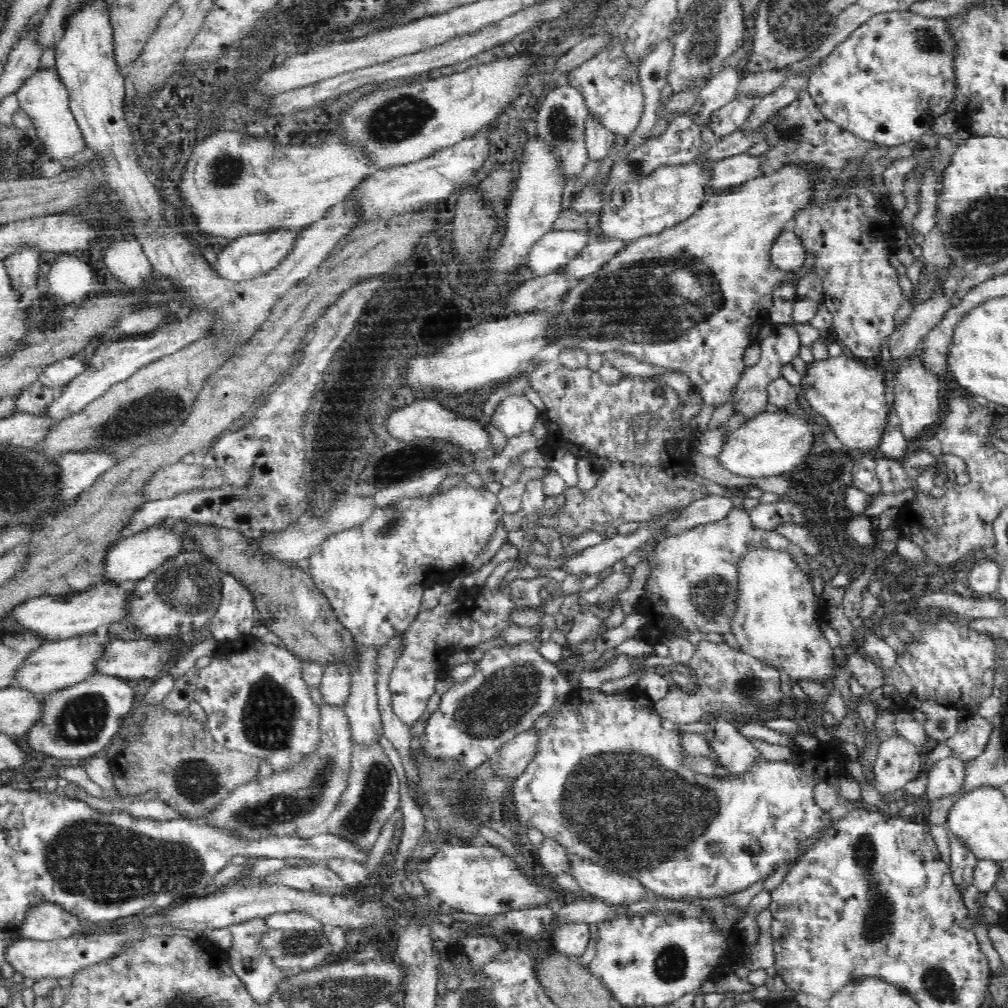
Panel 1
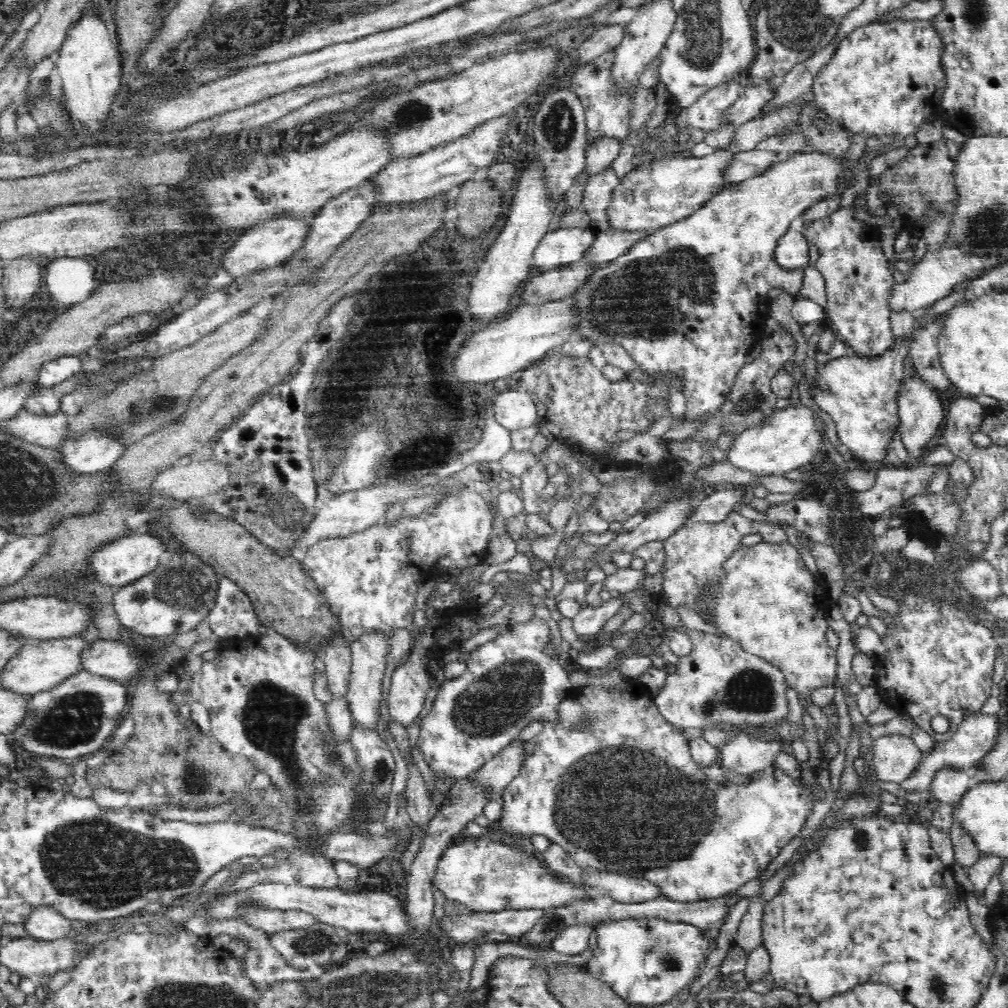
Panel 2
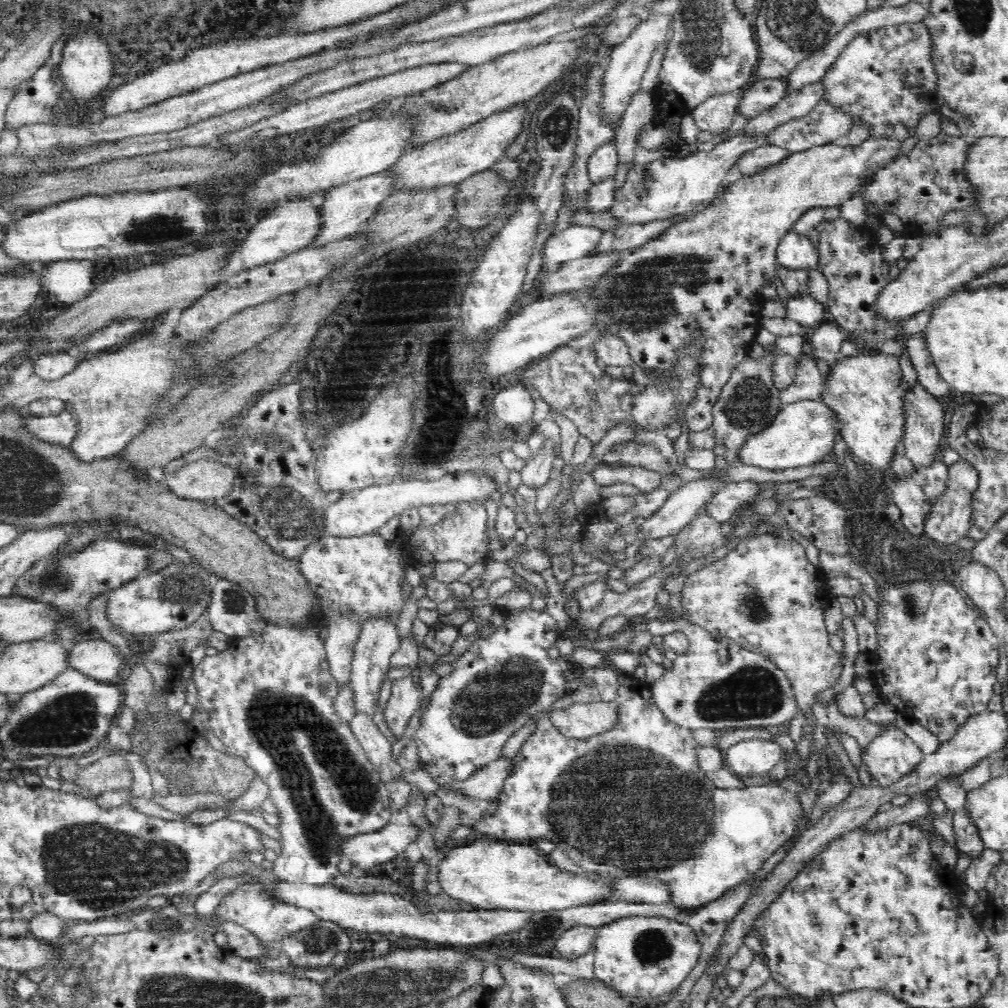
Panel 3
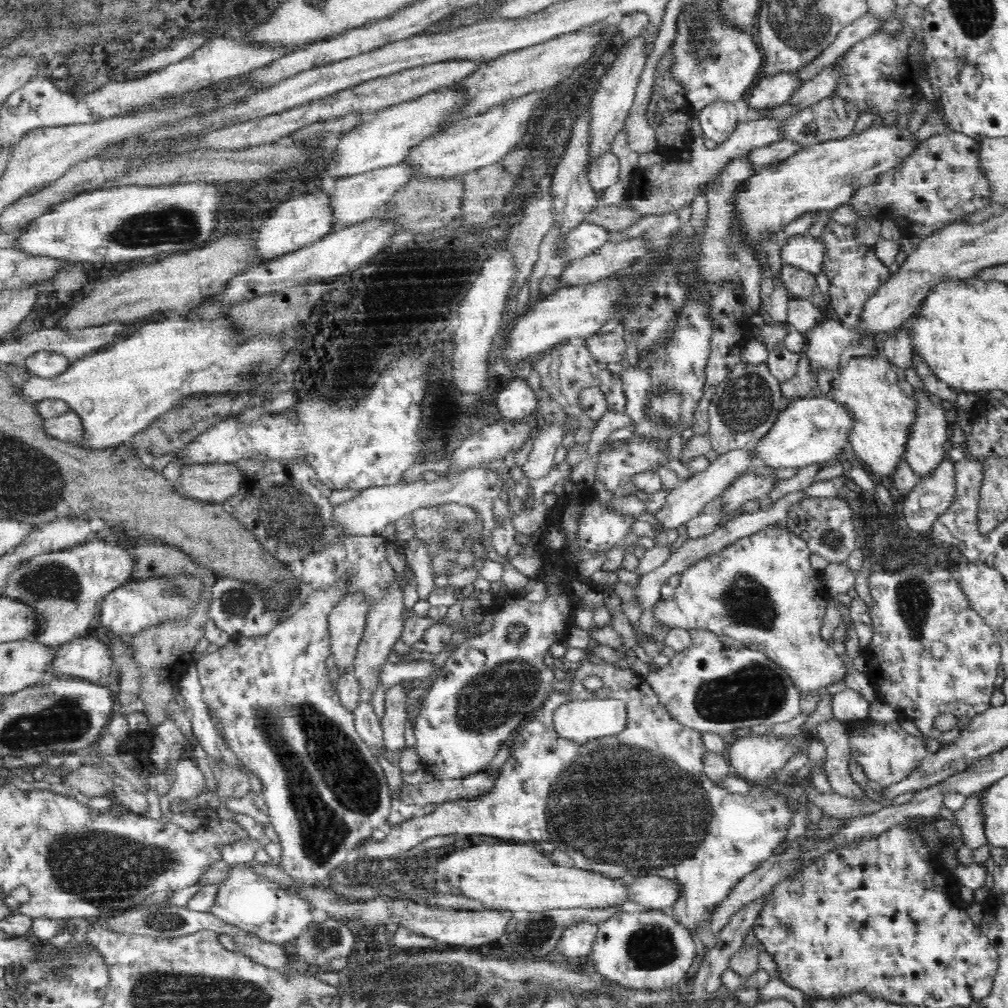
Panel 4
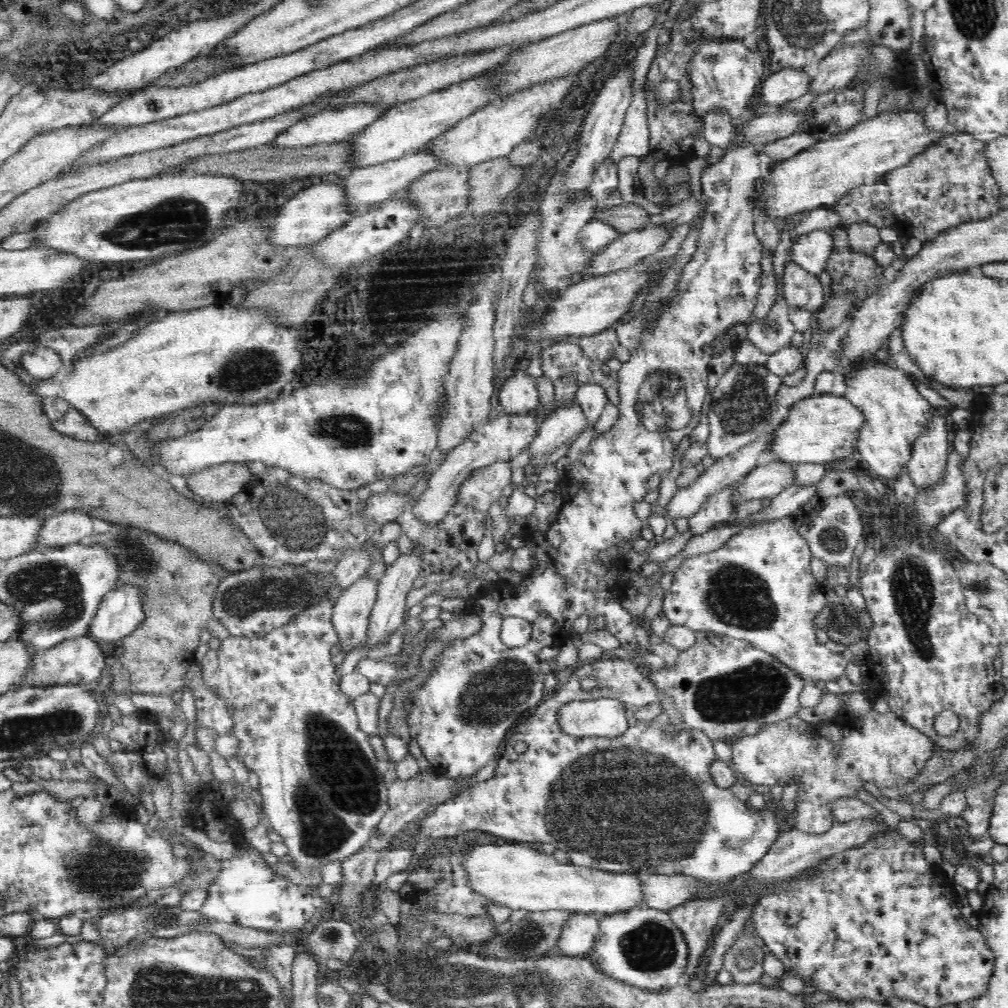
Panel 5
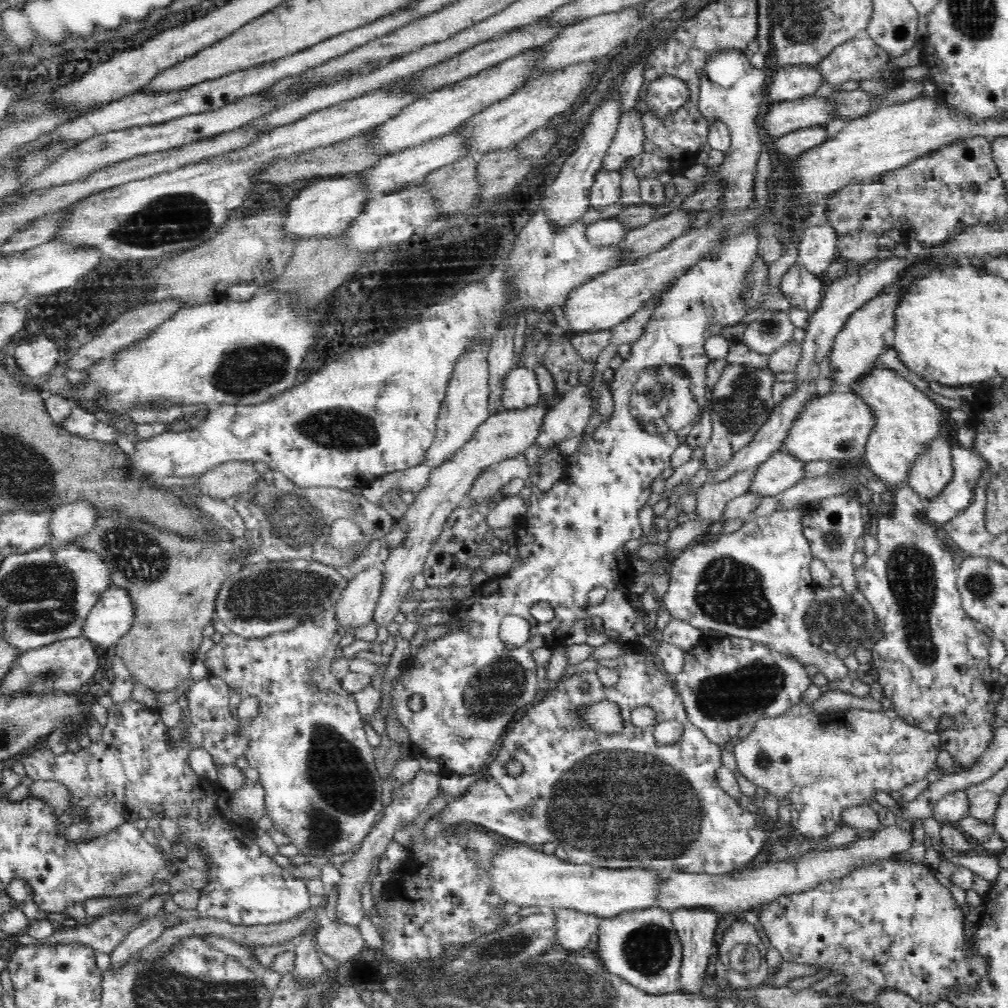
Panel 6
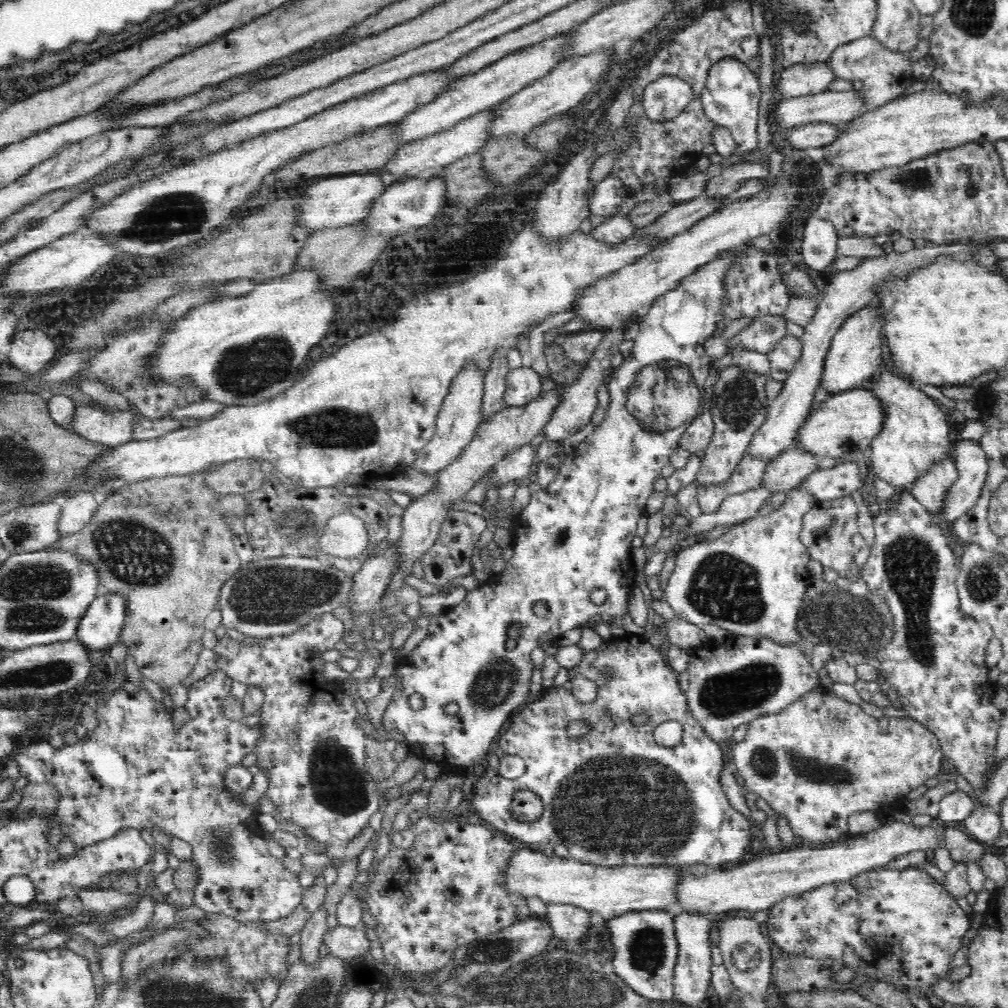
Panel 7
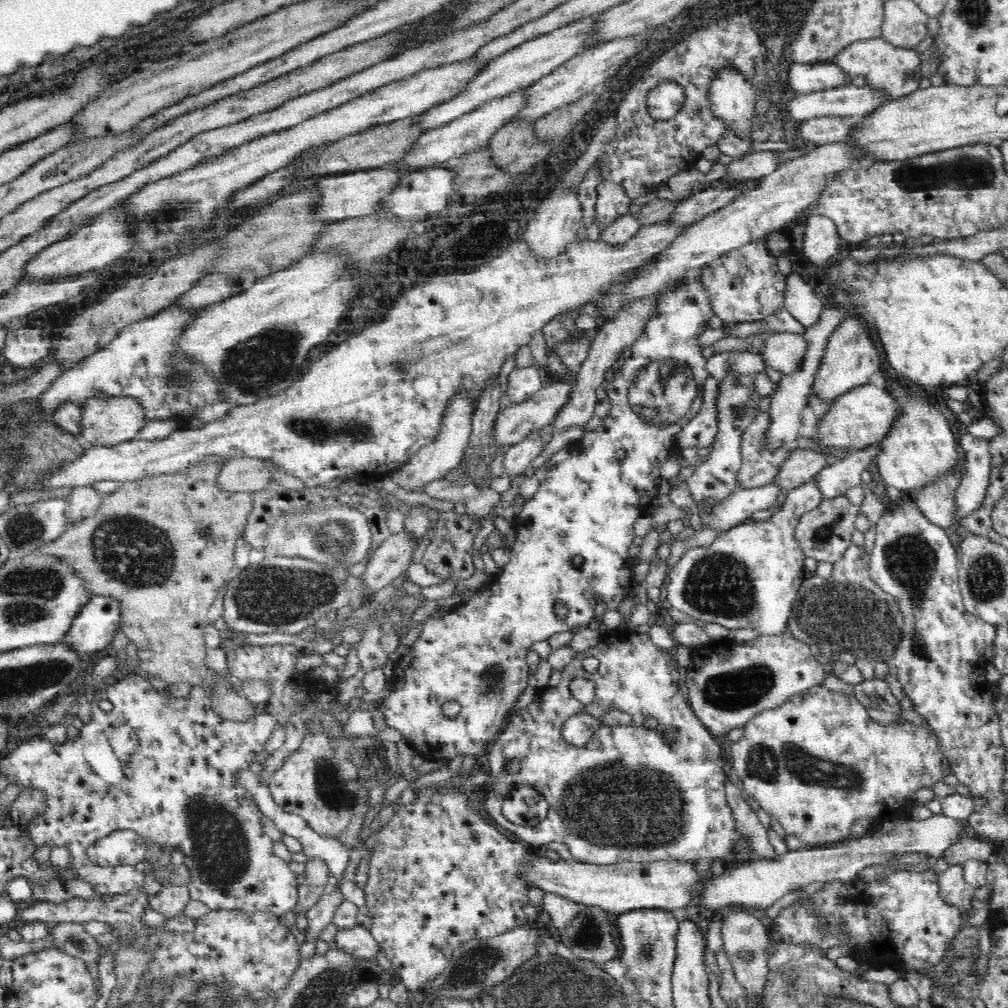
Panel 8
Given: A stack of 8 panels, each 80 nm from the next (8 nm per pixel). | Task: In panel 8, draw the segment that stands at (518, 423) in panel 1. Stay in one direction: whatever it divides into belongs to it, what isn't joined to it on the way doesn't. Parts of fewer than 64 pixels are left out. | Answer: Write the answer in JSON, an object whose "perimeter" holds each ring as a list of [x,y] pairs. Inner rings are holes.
{"perimeter":[[[538,366],[516,367],[509,374],[506,400],[509,404],[530,400],[542,387],[542,378]]]}

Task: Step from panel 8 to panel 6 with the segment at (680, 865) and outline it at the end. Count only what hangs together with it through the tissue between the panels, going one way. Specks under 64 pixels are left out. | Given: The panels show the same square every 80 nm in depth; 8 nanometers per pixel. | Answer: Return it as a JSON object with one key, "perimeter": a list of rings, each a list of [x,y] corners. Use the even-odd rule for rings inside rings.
{"perimeter":[[[524,844],[517,847],[506,845],[493,859],[493,868],[489,876],[492,884],[501,892],[506,902],[512,902],[520,907],[536,906],[544,910],[552,907],[571,908],[596,915],[598,919],[614,918],[618,913],[631,910],[654,908],[658,904],[661,885],[665,882],[659,877],[660,872],[646,868],[614,868],[610,866],[592,867],[588,864],[573,864],[556,856],[547,856],[536,852]]]}

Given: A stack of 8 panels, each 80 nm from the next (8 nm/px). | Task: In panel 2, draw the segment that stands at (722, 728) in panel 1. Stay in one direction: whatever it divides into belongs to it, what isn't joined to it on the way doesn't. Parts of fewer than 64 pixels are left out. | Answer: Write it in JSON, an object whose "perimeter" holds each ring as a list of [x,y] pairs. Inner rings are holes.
{"perimeter":[[[736,734],[719,749],[720,765],[741,775],[757,777],[761,770],[770,768],[776,762],[786,744],[783,742],[762,742],[745,734]]]}

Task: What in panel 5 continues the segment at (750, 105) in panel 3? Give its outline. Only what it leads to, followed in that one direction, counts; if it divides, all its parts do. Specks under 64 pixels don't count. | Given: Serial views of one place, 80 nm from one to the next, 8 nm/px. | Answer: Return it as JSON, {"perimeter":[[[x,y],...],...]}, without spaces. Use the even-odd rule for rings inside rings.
{"perimeter":[[[786,67],[769,75],[761,84],[761,99],[769,108],[786,104],[808,93],[814,77],[802,67]]]}

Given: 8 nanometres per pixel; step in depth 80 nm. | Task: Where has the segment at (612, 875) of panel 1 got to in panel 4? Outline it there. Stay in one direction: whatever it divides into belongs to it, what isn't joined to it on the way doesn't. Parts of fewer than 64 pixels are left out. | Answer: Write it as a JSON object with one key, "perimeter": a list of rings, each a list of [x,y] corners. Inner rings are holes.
{"perimeter":[[[656,875],[630,878],[630,900],[646,909],[670,909],[682,896],[682,883]]]}

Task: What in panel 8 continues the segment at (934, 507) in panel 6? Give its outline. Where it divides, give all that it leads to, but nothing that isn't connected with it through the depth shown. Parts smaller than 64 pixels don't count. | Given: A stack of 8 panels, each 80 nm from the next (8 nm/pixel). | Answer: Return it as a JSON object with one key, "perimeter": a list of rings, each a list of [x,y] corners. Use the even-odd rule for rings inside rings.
{"perimeter":[[[967,432],[959,438],[959,447],[966,453],[964,471],[956,490],[958,517],[967,517],[982,508],[990,486],[992,472],[992,454],[990,439],[983,439]]]}

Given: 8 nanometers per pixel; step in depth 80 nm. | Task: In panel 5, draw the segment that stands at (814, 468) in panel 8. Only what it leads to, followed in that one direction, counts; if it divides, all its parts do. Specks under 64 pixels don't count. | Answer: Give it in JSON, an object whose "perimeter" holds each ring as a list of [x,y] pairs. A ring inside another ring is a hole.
{"perimeter":[[[780,458],[752,470],[740,480],[738,492],[734,492],[732,503],[742,503],[754,498],[773,498],[794,484],[796,465],[783,462]]]}

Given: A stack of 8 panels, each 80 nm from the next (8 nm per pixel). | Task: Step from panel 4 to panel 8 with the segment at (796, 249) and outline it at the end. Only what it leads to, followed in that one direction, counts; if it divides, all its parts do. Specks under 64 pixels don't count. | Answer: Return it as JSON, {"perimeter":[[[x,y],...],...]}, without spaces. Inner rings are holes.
{"perimeter":[[[818,212],[807,217],[803,238],[803,252],[815,266],[836,257],[844,243],[838,227],[829,216]]]}

